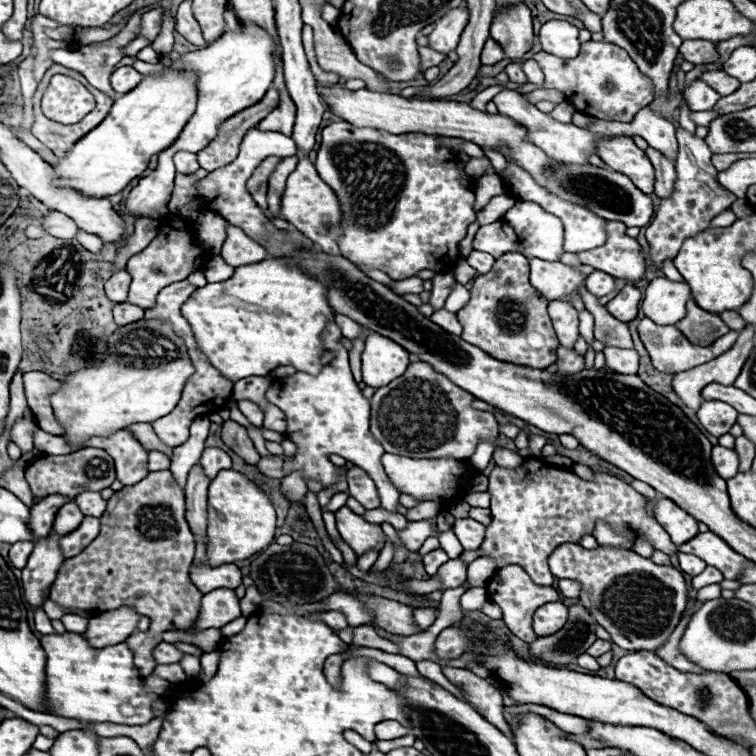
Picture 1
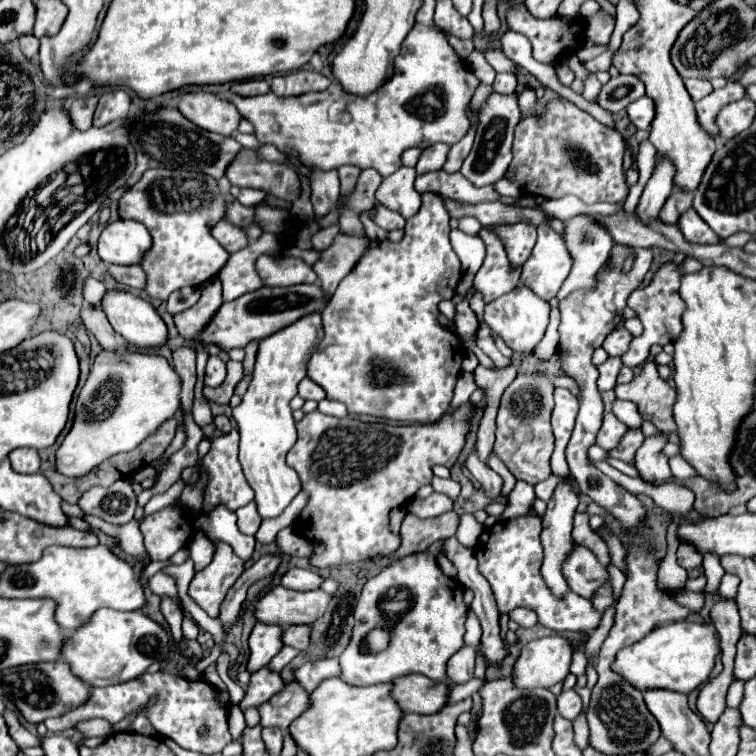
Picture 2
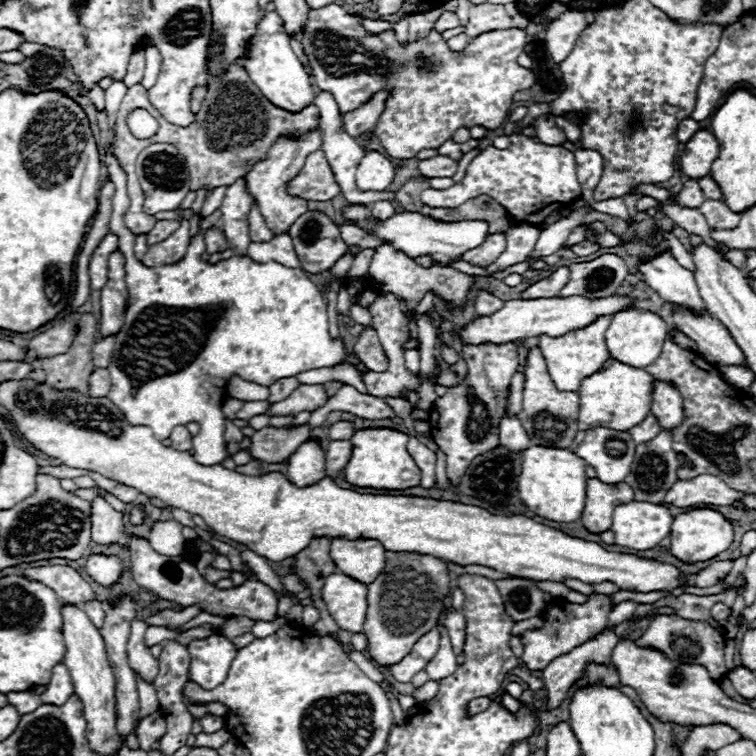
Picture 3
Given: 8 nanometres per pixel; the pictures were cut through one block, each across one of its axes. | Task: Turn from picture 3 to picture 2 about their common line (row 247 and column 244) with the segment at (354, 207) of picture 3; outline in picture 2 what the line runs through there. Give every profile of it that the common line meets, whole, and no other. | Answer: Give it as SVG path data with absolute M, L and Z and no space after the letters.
M312 312L260 340L248 390L242 402L232 408L232 418L240 432L240 466L250 488L256 492L254 502L262 518L278 518L302 488L298 474L286 464L286 454L296 442L290 400L296 396L296 388L306 376L306 364L322 336L320 314Z

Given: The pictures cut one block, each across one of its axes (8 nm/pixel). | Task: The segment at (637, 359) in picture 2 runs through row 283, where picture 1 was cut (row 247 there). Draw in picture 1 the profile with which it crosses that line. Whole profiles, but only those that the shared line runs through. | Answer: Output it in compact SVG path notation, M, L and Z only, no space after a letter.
M678 128L676 136L678 136L678 144L680 144L680 152L678 152L678 160L676 160L676 172L678 172L676 194L672 194L672 198L668 198L666 202L658 202L656 216L652 218L652 222L648 224L648 230L646 230L646 240L650 244L650 260L656 262L654 264L656 268L662 266L664 258L674 258L680 250L680 244L686 238L696 236L698 232L706 230L714 216L730 210L730 206L736 202L736 196L732 192L724 190L716 182L718 170L710 162L712 152L710 152L708 144L704 142L704 138L698 138L696 134L690 134L682 128Z

